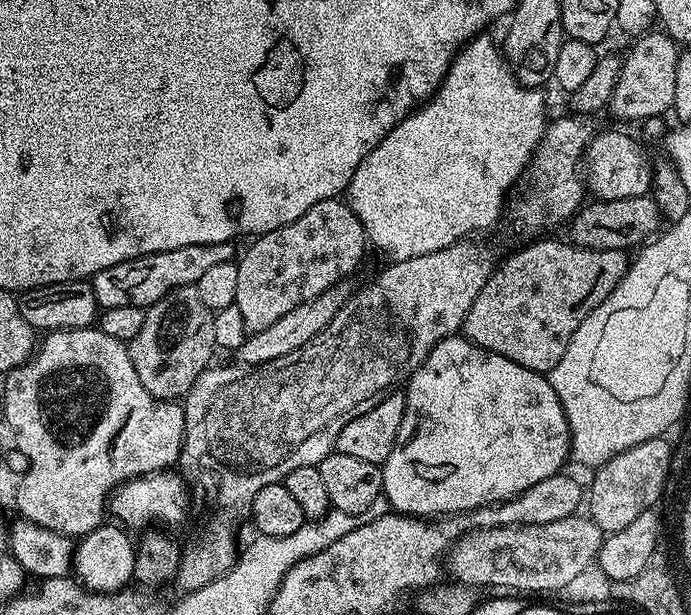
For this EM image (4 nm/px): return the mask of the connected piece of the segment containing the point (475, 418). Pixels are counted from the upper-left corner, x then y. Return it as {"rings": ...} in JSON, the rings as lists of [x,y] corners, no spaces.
{"rings":[[[462,334],[448,336],[445,340],[439,340],[430,350],[430,354],[420,364],[418,371],[413,372],[406,381],[404,393],[404,413],[402,414],[402,426],[398,426],[398,438],[394,450],[390,450],[390,458],[382,465],[384,474],[383,499],[389,500],[391,511],[398,512],[402,516],[413,518],[448,518],[453,514],[467,514],[476,511],[477,508],[495,506],[505,500],[512,500],[518,494],[530,490],[530,486],[543,482],[545,478],[561,475],[564,463],[569,463],[572,450],[572,439],[568,429],[568,419],[562,410],[562,402],[558,402],[558,394],[554,394],[554,386],[551,379],[543,372],[531,372],[526,366],[518,366],[518,362],[510,362],[502,354],[487,352],[480,348]]]}

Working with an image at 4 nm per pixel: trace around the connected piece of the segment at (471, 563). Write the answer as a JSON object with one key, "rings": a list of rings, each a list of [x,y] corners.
{"rings":[[[577,514],[571,516],[570,518],[562,518],[558,522],[546,522],[545,524],[505,524],[503,526],[493,526],[491,528],[477,528],[475,530],[468,530],[460,536],[458,540],[453,543],[452,547],[448,549],[446,553],[446,572],[448,572],[453,581],[458,584],[467,584],[468,587],[477,590],[483,590],[484,587],[489,584],[492,588],[509,588],[507,590],[512,594],[524,594],[520,592],[560,592],[563,588],[568,588],[588,567],[593,567],[594,561],[598,553],[600,552],[600,547],[605,538],[605,532],[602,531],[597,524],[592,521],[591,516],[587,514]]]}

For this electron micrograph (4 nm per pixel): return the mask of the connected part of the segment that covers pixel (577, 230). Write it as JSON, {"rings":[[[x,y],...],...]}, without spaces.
{"rings":[[[651,195],[622,198],[621,200],[596,200],[592,202],[592,205],[590,204],[581,207],[580,211],[570,221],[570,227],[572,227],[570,240],[577,248],[632,250],[643,245],[645,241],[655,237],[661,231],[662,217],[658,206],[652,201]]]}

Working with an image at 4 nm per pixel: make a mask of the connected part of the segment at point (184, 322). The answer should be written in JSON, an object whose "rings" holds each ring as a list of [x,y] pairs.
{"rings":[[[195,286],[191,288],[179,288],[166,298],[154,302],[145,311],[142,330],[134,334],[132,340],[127,341],[130,362],[134,362],[134,370],[138,370],[138,378],[142,378],[142,386],[150,390],[152,396],[160,400],[179,401],[188,395],[190,386],[201,376],[204,369],[213,363],[212,351],[216,348],[216,320],[217,313],[198,298],[198,290]]]}

